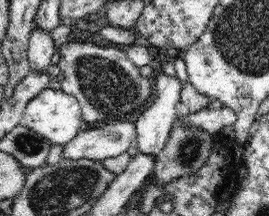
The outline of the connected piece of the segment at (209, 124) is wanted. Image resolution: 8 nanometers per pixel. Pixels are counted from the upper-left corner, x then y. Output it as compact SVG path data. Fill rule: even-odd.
M213 100L207 108L196 113L189 113L186 120L192 126L217 135L218 130L221 130L223 126L231 126L236 122L236 114L221 101Z

